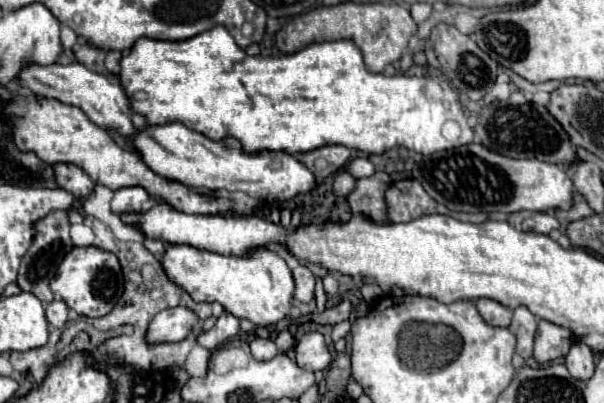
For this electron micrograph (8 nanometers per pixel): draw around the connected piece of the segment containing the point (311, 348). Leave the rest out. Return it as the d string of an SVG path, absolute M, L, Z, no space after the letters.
M308 332L296 344L296 364L308 372L324 370L332 362L332 354L326 338L320 332Z

